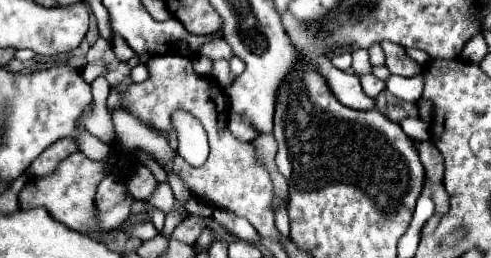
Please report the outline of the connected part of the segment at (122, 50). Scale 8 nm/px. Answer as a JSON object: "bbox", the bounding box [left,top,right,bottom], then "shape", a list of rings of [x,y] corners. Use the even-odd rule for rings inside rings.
{"bbox":[111,33,135,61],"shape":[[[113,33],[111,49],[113,49],[113,53],[115,53],[115,57],[117,57],[119,61],[129,61],[129,59],[133,59],[133,57],[135,57],[135,51],[125,43],[125,39],[117,37],[117,33]]]}

